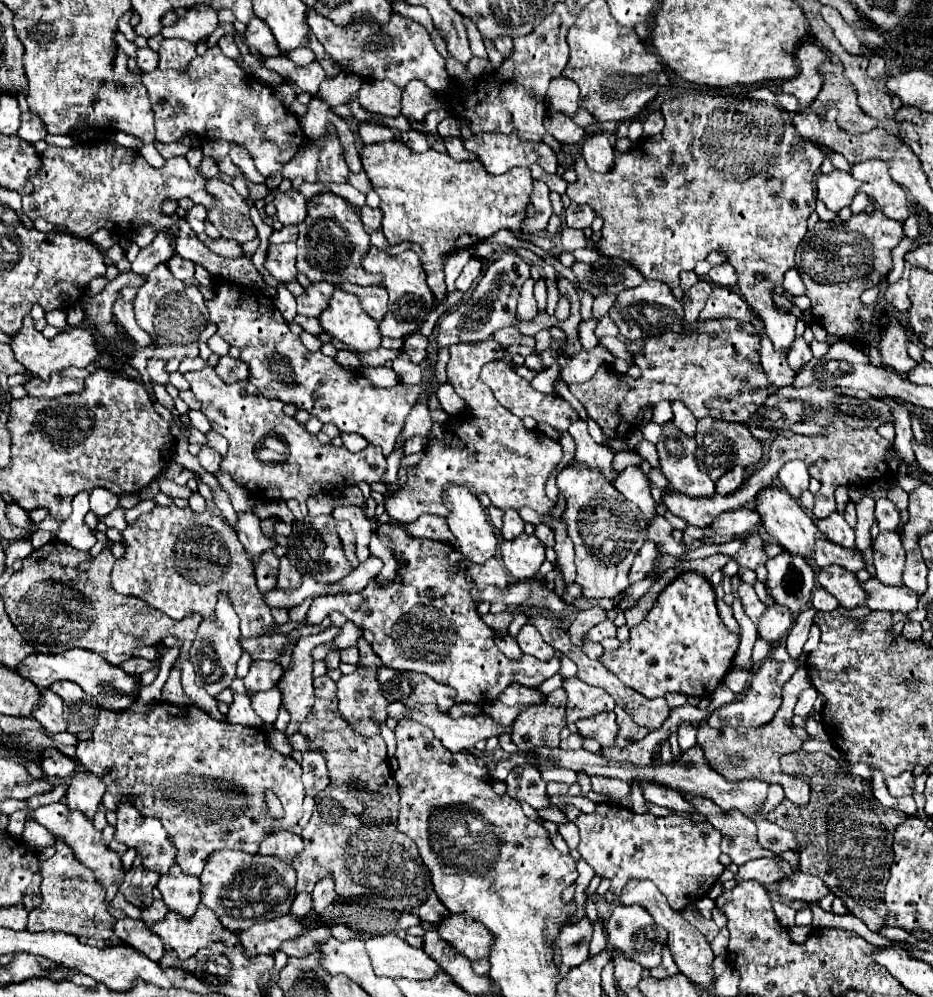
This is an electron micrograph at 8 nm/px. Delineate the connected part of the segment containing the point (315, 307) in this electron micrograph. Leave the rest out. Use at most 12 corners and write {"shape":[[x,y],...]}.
{"shape":[[306,286],[296,298],[298,314],[318,316],[326,308],[334,286]]}

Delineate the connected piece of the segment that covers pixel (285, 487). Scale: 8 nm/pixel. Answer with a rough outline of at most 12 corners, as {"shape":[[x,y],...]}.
{"shape":[[186,372],[228,440],[236,484],[306,500],[386,470],[380,448],[322,446],[258,388]]}

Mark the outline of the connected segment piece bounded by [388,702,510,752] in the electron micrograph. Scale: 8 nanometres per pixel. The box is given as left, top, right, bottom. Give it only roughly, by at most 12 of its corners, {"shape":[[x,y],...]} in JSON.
{"shape":[[390,704],[388,716],[412,718],[434,730],[450,750],[510,734],[488,714],[450,718],[434,704],[406,710]]}

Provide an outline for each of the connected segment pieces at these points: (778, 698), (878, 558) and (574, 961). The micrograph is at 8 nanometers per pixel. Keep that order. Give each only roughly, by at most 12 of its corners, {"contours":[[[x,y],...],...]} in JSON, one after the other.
{"contours":[[[778,644],[742,700],[708,716],[712,728],[758,728],[782,704],[782,686],[800,667]],[[900,534],[872,540],[876,578],[902,586],[904,548]],[[588,918],[564,926],[554,938],[560,978],[588,960]]]}

